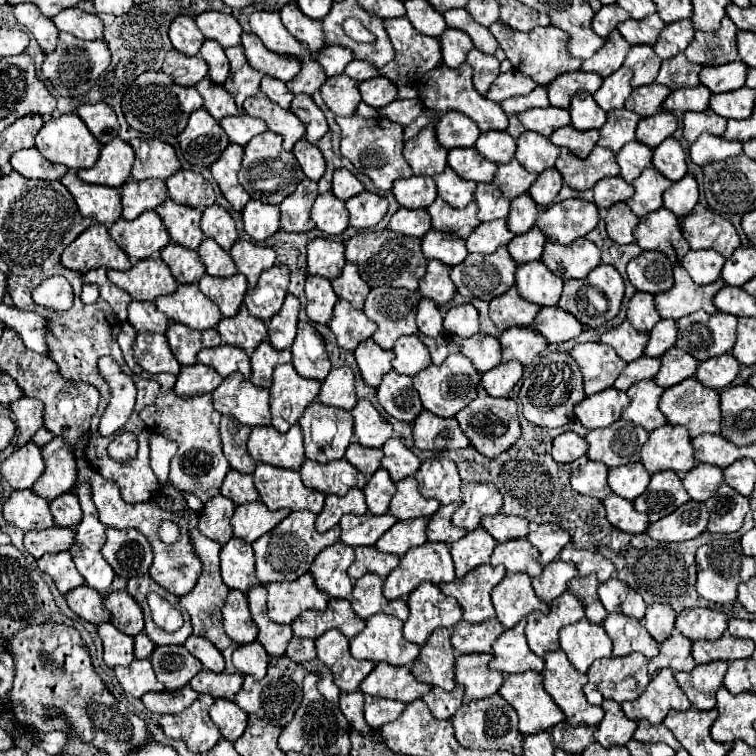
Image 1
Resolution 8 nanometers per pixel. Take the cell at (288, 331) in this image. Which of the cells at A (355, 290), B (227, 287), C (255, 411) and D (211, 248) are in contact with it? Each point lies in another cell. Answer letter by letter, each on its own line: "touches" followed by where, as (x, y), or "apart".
A: apart
B: apart
C: apart
D: apart

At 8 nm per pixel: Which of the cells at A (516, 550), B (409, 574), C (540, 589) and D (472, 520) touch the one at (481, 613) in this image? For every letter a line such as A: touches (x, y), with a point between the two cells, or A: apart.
A: touches (499, 565)
B: touches (447, 581)
C: apart
D: apart

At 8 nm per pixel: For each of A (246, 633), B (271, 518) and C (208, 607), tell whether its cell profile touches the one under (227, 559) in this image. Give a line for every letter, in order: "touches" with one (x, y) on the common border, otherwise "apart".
A: touches (239, 590)
B: touches (242, 539)
C: touches (220, 570)

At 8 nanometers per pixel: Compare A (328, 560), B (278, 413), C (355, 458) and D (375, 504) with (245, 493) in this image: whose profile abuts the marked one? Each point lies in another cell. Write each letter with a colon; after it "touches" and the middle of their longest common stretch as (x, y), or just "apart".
A: apart
B: apart
C: apart
D: apart

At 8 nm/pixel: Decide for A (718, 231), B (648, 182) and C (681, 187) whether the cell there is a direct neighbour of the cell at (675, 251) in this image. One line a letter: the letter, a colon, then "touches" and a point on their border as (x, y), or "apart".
A: touches (684, 236)
B: touches (651, 212)
C: touches (672, 212)

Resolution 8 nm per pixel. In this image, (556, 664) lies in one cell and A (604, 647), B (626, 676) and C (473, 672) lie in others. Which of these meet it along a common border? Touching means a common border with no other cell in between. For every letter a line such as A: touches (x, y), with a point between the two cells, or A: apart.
A: touches (570, 662)
B: touches (585, 695)
C: apart

